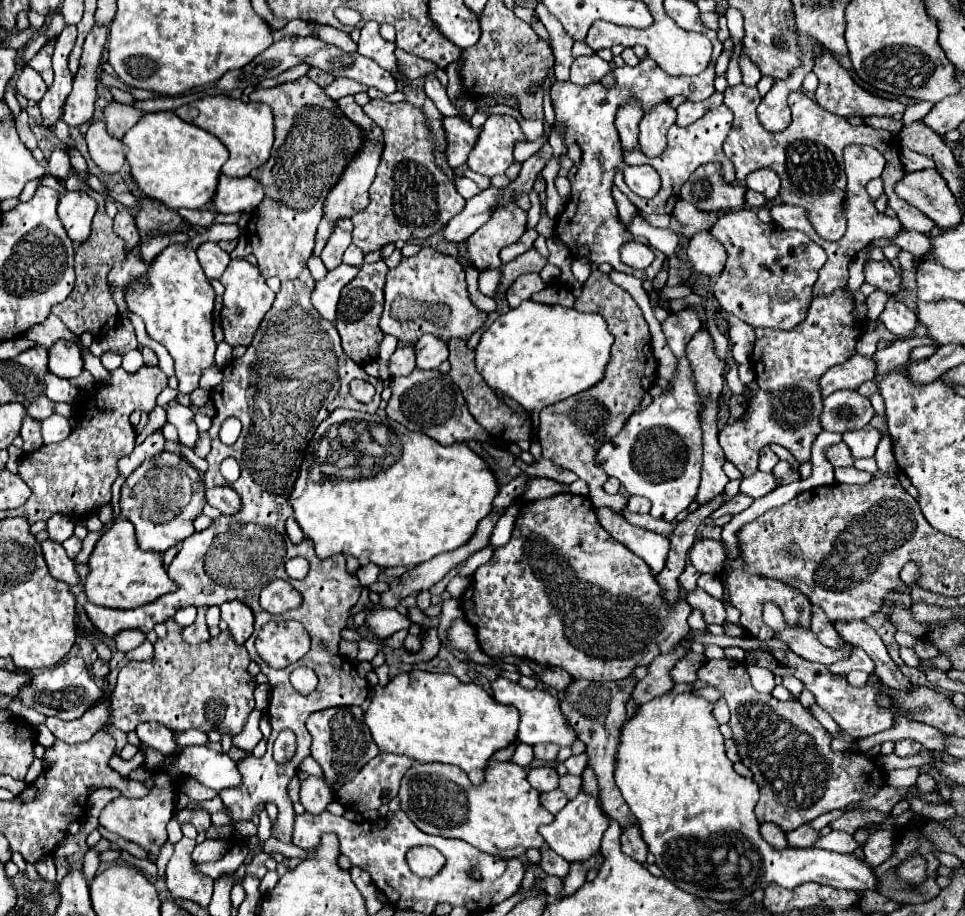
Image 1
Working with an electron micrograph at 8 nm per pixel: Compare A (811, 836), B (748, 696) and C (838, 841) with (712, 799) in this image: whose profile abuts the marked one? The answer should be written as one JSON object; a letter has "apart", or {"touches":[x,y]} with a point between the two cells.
{"A":{"touches":[801,847]},"B":{"touches":[757,800]},"C":{"touches":[832,850]}}

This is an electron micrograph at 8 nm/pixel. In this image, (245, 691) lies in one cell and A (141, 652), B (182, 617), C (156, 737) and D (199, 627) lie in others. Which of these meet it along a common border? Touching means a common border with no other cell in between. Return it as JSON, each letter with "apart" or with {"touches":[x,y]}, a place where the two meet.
{"A":{"touches":[146,659]},"B":{"touches":[177,623]},"C":{"touches":[158,722]},"D":{"touches":[190,643]}}

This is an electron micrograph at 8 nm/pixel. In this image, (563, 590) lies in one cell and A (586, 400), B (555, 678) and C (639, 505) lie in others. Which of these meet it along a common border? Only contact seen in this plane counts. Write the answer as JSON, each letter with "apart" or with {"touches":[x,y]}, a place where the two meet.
{"A":{"touches":[590,500]},"B":{"touches":[561,669]},"C":"apart"}

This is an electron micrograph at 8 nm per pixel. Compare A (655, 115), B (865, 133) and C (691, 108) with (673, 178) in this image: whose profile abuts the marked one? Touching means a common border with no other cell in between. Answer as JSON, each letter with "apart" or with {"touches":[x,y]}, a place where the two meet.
{"A":{"touches":[664,144]},"B":{"touches":[725,140]},"C":{"touches":[700,117]}}

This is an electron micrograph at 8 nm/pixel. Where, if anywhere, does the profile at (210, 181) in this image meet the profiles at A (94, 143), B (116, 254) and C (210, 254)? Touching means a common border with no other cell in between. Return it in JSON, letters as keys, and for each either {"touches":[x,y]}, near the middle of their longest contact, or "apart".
{"A":{"touches":[124,153]},"B":"apart","C":"apart"}

